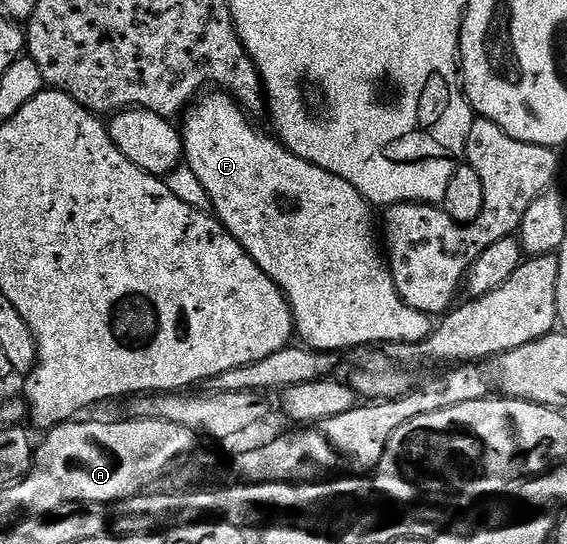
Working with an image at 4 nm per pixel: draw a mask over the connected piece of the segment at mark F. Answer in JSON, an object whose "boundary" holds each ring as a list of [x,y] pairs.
{"boundary":[[[214,90],[203,95],[201,99],[190,105],[181,121],[183,124],[180,124],[184,164],[185,167],[192,170],[192,174],[196,174],[196,178],[200,178],[200,186],[203,192],[208,194],[213,215],[217,216],[218,221],[226,227],[227,232],[236,238],[236,242],[240,242],[240,246],[244,246],[244,250],[256,262],[256,266],[260,266],[260,270],[264,270],[264,274],[268,274],[268,278],[272,278],[278,284],[278,289],[286,295],[286,301],[290,303],[290,312],[294,315],[294,330],[297,339],[305,347],[313,348],[315,352],[333,352],[335,354],[342,354],[345,348],[358,348],[361,344],[418,344],[421,340],[427,340],[432,331],[431,317],[412,310],[402,301],[400,294],[396,294],[396,286],[392,282],[389,263],[380,251],[379,241],[378,244],[374,241],[376,216],[374,220],[373,214],[370,213],[373,212],[372,206],[360,195],[356,186],[352,186],[348,182],[344,182],[344,178],[336,178],[336,174],[328,174],[328,170],[320,170],[320,166],[292,154],[290,149],[284,147],[273,135],[270,135],[271,137],[265,136],[260,129],[253,128],[249,119],[251,120],[251,117],[247,115],[242,105],[233,96],[221,90]]]}

